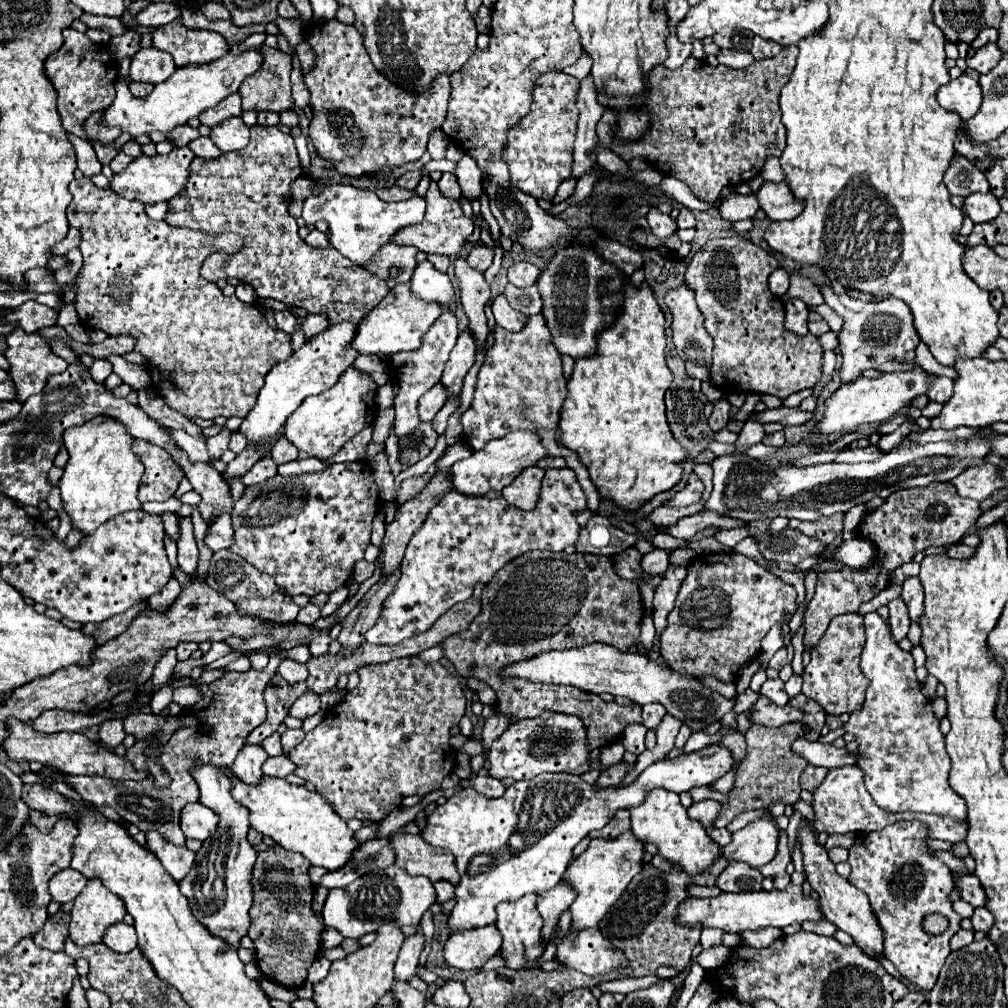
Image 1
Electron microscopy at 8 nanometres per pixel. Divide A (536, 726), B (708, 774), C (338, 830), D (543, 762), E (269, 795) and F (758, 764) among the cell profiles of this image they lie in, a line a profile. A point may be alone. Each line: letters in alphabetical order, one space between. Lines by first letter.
A D
B
C E
F

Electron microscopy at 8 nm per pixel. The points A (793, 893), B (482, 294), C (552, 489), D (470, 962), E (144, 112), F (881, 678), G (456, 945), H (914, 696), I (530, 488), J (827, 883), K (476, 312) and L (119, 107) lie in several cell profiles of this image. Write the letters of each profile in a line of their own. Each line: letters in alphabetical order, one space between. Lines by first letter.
A
B K
C
D G
E L
F H
I
J

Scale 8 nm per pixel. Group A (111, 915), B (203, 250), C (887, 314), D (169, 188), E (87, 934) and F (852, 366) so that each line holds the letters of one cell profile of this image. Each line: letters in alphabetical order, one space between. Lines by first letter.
A E
B
C F
D

